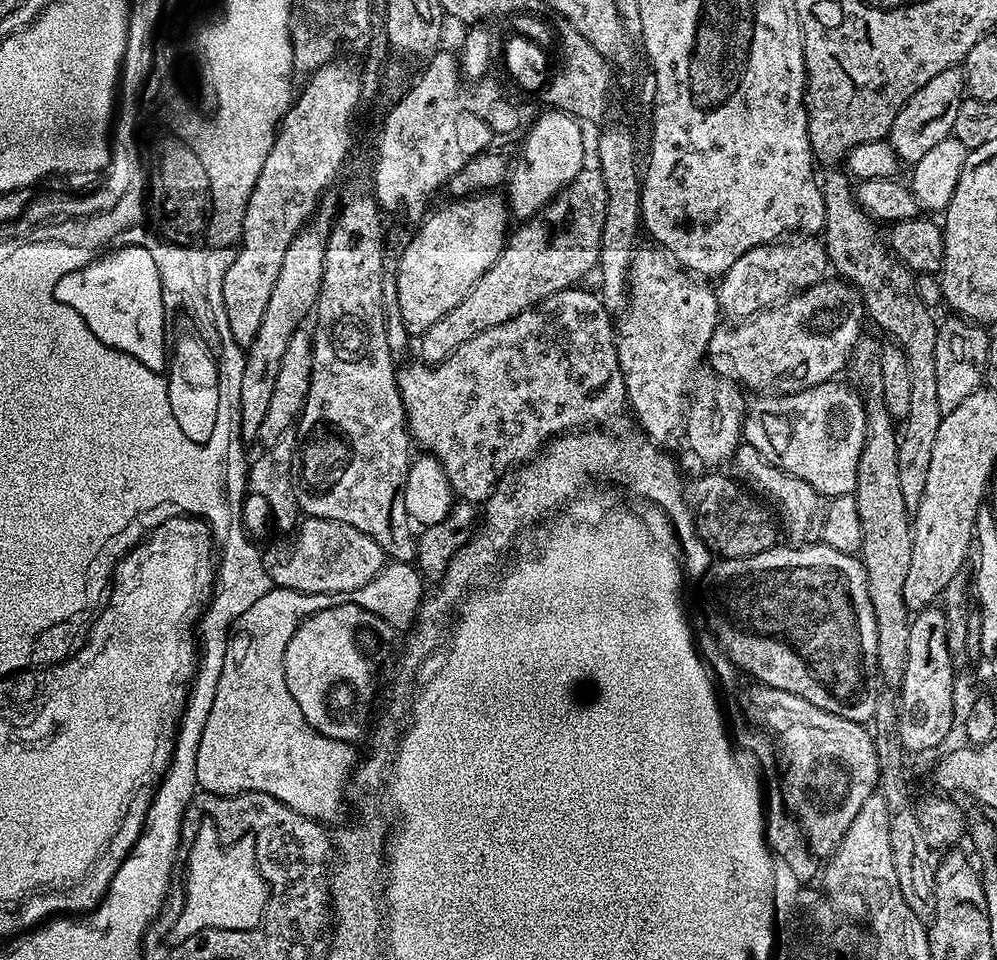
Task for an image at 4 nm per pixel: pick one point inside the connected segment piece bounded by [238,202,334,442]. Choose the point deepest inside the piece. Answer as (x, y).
(294, 296)

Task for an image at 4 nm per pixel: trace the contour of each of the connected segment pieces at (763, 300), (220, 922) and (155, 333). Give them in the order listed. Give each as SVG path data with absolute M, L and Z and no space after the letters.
M804 239L808 240L792 240L789 244L773 242L746 250L746 254L742 254L742 258L738 258L738 262L734 262L734 266L719 277L715 293L721 313L725 317L751 318L757 312L763 312L789 296L821 283L825 279L824 271L830 268L828 252L819 239Z
M252 814L250 826L238 834L234 840L224 840L220 844L224 848L232 848L232 844L240 844L240 840L252 840L252 858L236 860L236 862L210 862L200 854L192 854L192 880L188 880L188 912L184 912L184 920L180 920L180 928L176 928L176 936L190 938L199 932L223 932L223 930L240 930L244 936L252 936L252 932L276 932L276 924L272 924L272 896L276 896L276 884L268 880L268 872L264 872L264 864L260 864L260 828L256 828L256 820L264 814Z
M126 246L95 257L86 266L74 270L73 280L77 283L73 295L87 295L90 299L89 311L96 316L92 329L94 334L101 334L102 341L110 346L120 346L123 340L141 338L130 342L131 349L149 349L157 361L167 359L165 324L168 312L163 304L156 260L149 247Z

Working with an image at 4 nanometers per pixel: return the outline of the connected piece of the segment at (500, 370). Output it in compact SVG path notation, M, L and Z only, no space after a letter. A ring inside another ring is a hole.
M584 286L567 288L550 298L546 298L534 308L528 308L522 314L502 322L498 326L490 326L488 330L482 330L480 334L474 334L470 342L462 342L451 356L439 364L426 364L415 362L401 367L396 374L396 384L400 387L400 397L404 403L404 419L408 422L408 430L413 441L421 444L423 451L429 456L436 457L448 476L448 481L453 493L470 503L479 505L488 499L496 483L505 472L523 465L533 459L551 441L569 430L584 430L589 426L608 426L615 416L626 412L628 404L628 391L622 378L622 370L616 353L616 334L614 331L614 320L610 315L604 301L600 299L595 291L587 292Z

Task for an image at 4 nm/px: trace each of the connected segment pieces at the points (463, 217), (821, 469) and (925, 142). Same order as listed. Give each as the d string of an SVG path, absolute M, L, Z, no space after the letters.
M480 190L453 199L448 202L452 204L438 209L436 213L433 211L411 237L413 242L420 242L420 254L416 260L410 260L412 268L395 270L398 303L409 333L424 332L434 326L442 314L450 314L450 310L466 298L470 286L474 286L474 282L478 282L478 278L482 278L482 274L486 274L486 270L490 270L492 263L500 256L510 232L510 209L505 197L492 191L496 190Z
M833 378L809 388L801 388L799 392L761 395L756 398L760 400L751 401L743 419L743 439L747 444L754 446L758 454L774 467L808 482L824 498L855 493L858 458L866 442L868 415L864 409L864 397L853 385L852 389L842 381Z
M955 67L942 70L942 74L934 74L934 78L926 82L926 86L922 86L905 102L898 118L894 118L894 126L890 133L892 148L905 165L916 164L918 158L922 158L922 154L927 154L933 146L938 146L938 142L953 135L952 127L964 99L964 74L959 67Z

